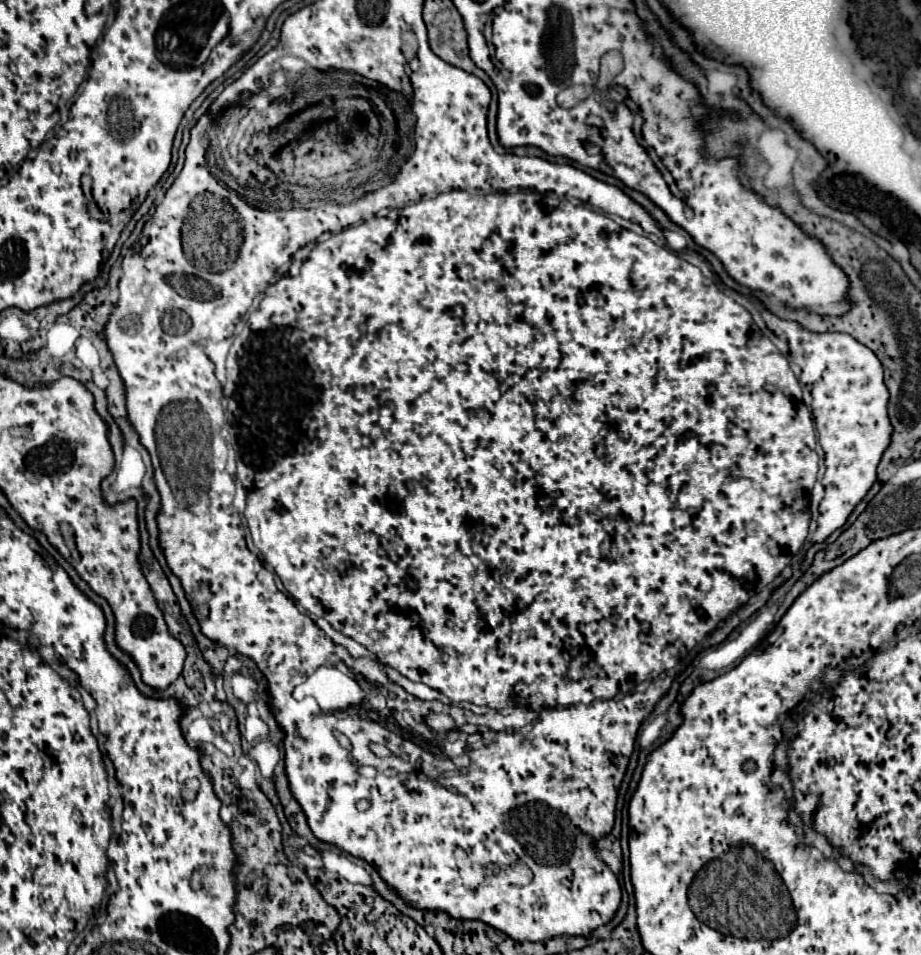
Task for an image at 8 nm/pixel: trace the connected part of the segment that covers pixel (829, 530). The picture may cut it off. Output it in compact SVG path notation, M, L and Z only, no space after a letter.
M760 305L760 311L768 329L776 333L778 339L788 343L790 355L802 369L800 379L810 387L812 393L812 415L814 415L816 429L820 433L818 441L824 449L824 465L826 465L826 473L822 477L826 495L820 501L820 517L818 517L818 527L814 531L814 543L822 543L846 523L852 509L864 499L868 489L874 485L876 467L880 463L884 449L890 445L892 425L888 421L888 411L886 411L888 389L882 379L882 363L866 345L858 343L854 337L846 333L812 333L794 321L778 319L764 305Z

